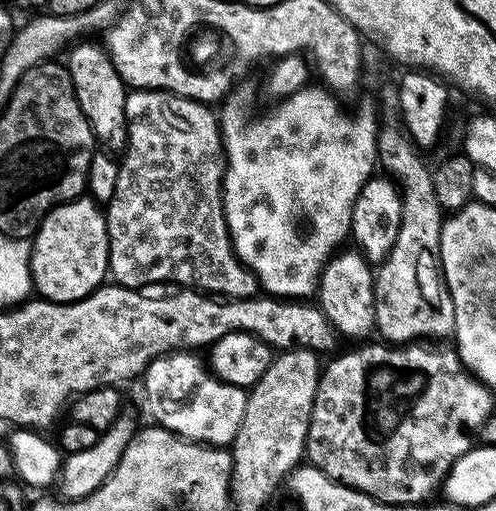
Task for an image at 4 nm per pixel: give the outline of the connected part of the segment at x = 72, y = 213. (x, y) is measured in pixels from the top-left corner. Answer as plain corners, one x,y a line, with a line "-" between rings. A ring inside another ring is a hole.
78,197
48,211
31,240
29,268
36,294
53,303
74,303
96,291
106,282
109,270
109,234
105,228
104,210
92,198

